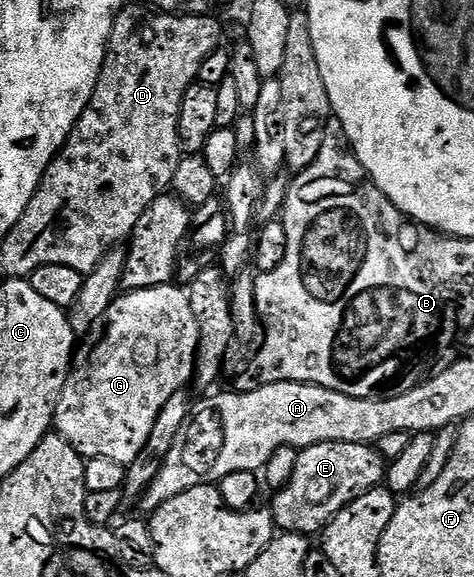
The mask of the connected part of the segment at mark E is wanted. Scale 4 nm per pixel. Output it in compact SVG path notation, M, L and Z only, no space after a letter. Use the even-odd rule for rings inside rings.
M316 443L310 447L302 447L297 452L295 461L295 473L291 473L291 481L276 492L277 495L271 504L273 522L276 530L291 535L303 535L313 537L313 534L324 532L328 525L338 513L355 497L363 497L371 489L382 486L385 481L386 459L381 456L376 446L368 443Z

